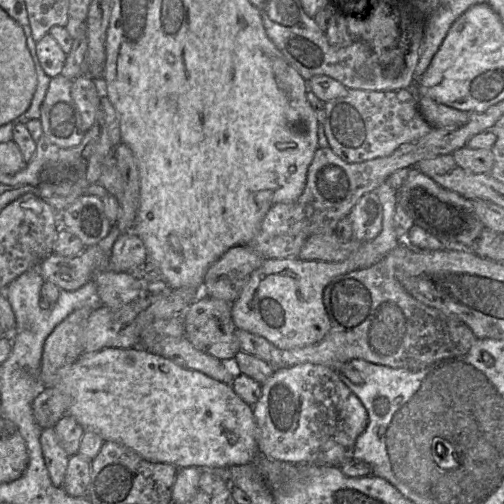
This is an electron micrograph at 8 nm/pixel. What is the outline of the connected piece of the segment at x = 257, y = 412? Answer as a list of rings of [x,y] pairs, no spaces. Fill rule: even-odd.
[[[312,363],[286,366],[275,370],[261,387],[261,397],[253,406],[259,453],[272,460],[290,464],[336,467],[353,459],[355,443],[367,426],[368,414],[358,397],[341,381],[338,371]]]

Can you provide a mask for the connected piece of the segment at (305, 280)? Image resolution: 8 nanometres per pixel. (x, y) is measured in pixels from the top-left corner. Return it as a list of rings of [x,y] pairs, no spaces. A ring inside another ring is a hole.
[[[385,181],[374,191],[383,208],[382,230],[375,239],[362,243],[358,250],[340,262],[301,260],[298,257],[264,258],[232,304],[232,319],[236,327],[264,337],[281,350],[320,342],[330,329],[323,302],[326,286],[337,276],[371,267],[403,241],[394,226],[397,190]]]

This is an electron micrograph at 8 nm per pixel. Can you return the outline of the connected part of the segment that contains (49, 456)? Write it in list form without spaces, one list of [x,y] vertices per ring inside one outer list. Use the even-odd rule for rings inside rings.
[[[54,427],[42,429],[40,443],[52,484],[56,487],[63,487],[69,456],[60,445]]]

